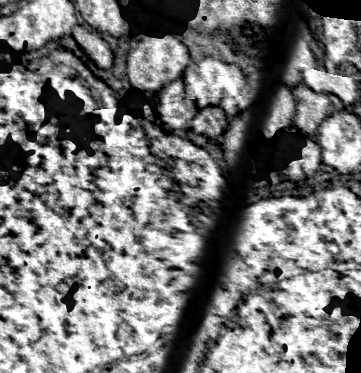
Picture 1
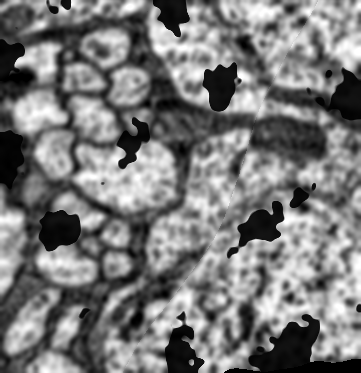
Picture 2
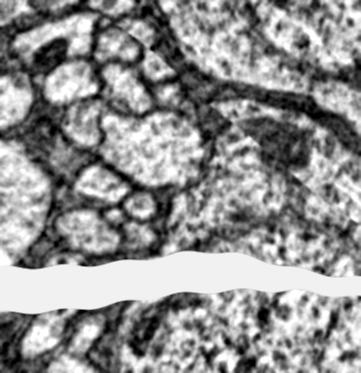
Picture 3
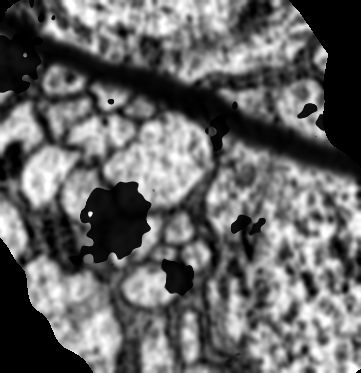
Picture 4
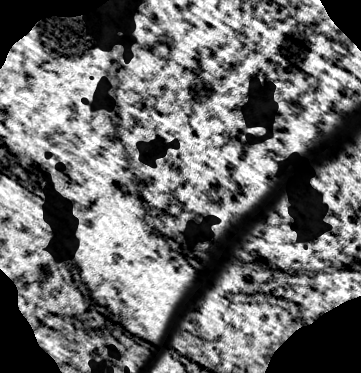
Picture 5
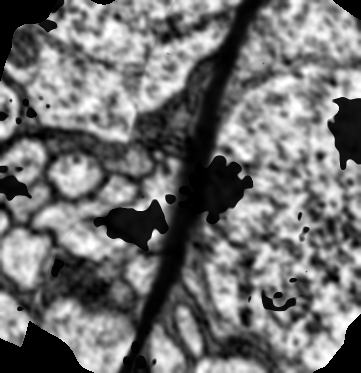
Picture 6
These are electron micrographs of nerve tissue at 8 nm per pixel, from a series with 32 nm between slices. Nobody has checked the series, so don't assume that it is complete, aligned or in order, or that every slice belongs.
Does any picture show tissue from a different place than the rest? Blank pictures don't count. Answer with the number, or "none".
5

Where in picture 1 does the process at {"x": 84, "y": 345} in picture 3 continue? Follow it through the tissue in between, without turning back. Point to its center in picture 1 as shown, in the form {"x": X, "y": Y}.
{"x": 98, "y": 51}

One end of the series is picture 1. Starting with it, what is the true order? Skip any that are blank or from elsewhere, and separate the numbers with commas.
1, 6, 4, 2, 3

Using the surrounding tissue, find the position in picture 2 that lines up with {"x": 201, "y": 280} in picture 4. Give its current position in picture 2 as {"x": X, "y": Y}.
{"x": 104, "y": 288}

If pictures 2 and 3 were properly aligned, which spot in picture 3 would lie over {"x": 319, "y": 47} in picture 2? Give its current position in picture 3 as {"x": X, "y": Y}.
{"x": 305, "y": 49}

